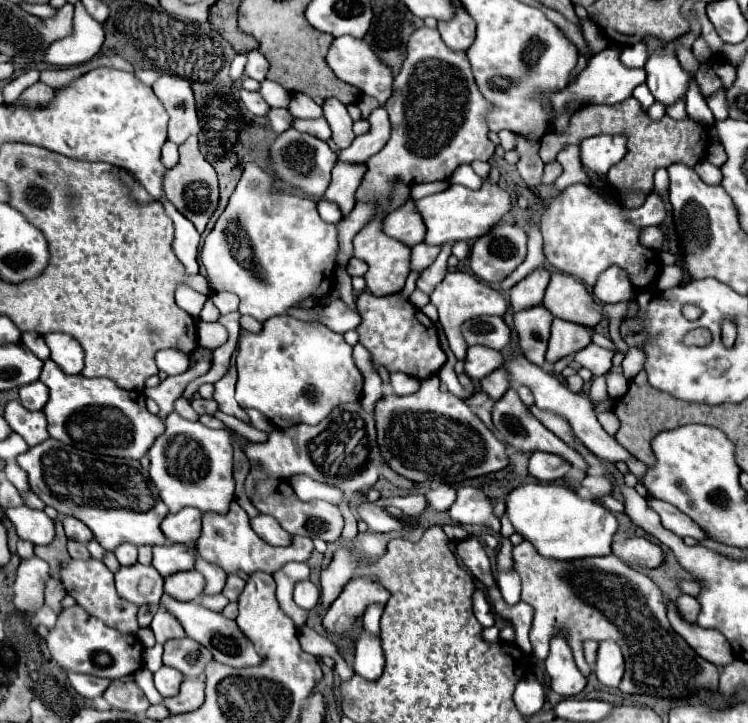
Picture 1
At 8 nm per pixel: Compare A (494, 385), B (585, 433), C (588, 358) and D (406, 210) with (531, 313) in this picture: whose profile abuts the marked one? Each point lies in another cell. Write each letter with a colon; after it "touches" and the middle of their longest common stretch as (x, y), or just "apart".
A: apart
B: touches (532, 362)
C: apart
D: apart

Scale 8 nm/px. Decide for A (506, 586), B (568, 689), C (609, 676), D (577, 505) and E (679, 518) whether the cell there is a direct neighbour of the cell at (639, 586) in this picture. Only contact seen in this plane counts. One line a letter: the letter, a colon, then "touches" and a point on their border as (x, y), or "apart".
A: touches (520, 581)
B: touches (552, 638)
C: touches (622, 655)
D: touches (562, 559)
E: apart

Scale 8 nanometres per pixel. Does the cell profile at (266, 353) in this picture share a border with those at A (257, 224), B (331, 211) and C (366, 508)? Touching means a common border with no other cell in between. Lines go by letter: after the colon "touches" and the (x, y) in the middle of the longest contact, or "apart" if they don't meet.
A: touches (274, 316)
B: apart
C: apart

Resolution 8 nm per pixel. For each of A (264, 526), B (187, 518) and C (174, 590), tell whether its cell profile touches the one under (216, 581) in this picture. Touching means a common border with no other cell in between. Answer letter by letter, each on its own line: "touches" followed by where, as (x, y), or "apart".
A: apart
B: apart
C: touches (204, 578)

